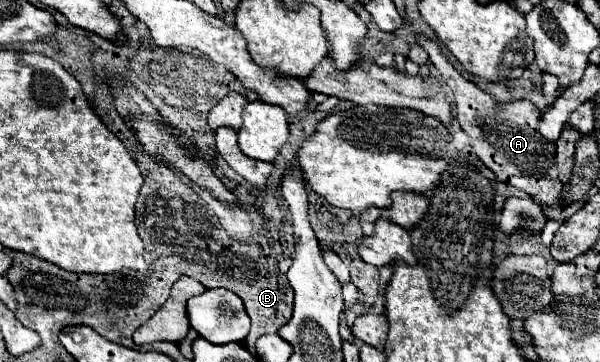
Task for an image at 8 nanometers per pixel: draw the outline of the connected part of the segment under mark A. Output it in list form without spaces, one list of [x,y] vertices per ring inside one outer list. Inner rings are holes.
[[[418,36],[416,40],[428,52],[428,58],[440,72],[442,80],[452,88],[454,102],[456,102],[456,120],[462,126],[462,130],[470,136],[470,146],[484,162],[484,166],[490,168],[498,176],[498,180],[518,190],[524,190],[542,206],[562,208],[564,204],[560,200],[562,200],[564,188],[572,180],[574,150],[576,150],[580,132],[566,126],[556,142],[548,142],[538,132],[538,122],[542,114],[530,100],[496,104],[488,92],[478,88],[474,82],[466,80],[460,72],[456,72],[456,68],[442,54],[440,46],[434,40],[426,36]]]

